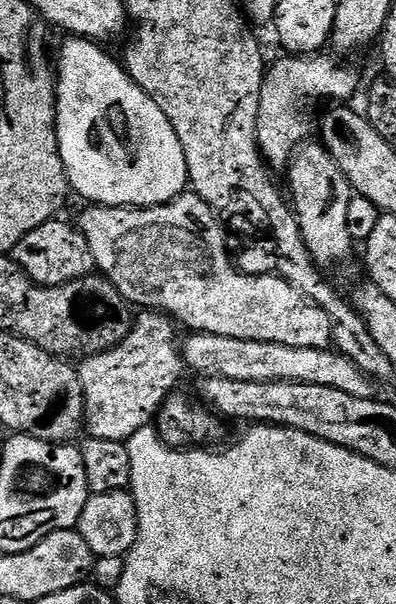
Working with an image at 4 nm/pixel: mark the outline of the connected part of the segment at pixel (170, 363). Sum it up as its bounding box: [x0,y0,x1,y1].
[78,312,186,443]

